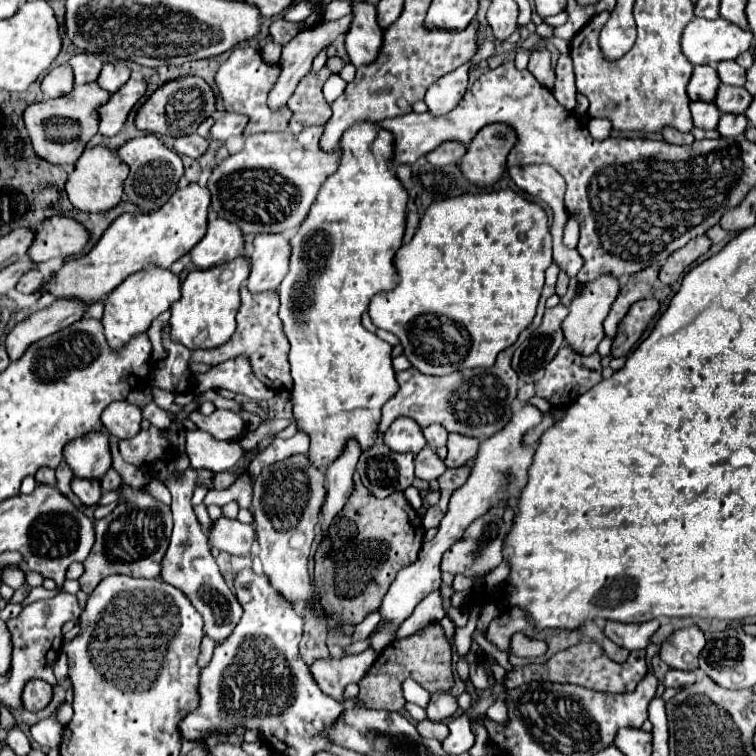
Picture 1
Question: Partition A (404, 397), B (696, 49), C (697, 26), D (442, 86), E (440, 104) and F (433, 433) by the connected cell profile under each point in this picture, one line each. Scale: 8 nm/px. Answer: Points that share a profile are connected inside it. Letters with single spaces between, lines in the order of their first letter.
A
B C
D E
F

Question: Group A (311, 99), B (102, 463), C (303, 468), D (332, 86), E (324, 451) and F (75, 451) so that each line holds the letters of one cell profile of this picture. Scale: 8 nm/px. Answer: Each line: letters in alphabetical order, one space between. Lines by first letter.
A
B F
C
D
E

